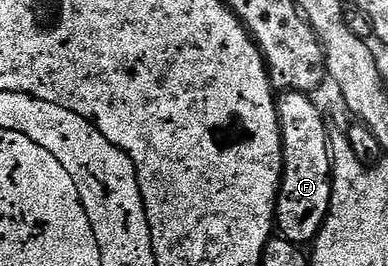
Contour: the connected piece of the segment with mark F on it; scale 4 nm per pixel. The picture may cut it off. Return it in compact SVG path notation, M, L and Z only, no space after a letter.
M298 90L284 91L277 98L277 115L281 125L283 140L283 172L281 187L277 193L276 229L280 237L291 240L295 245L305 248L316 242L319 232L329 215L331 208L331 192L333 191L333 151L329 148L330 123L325 123L319 107L308 94L300 94Z

